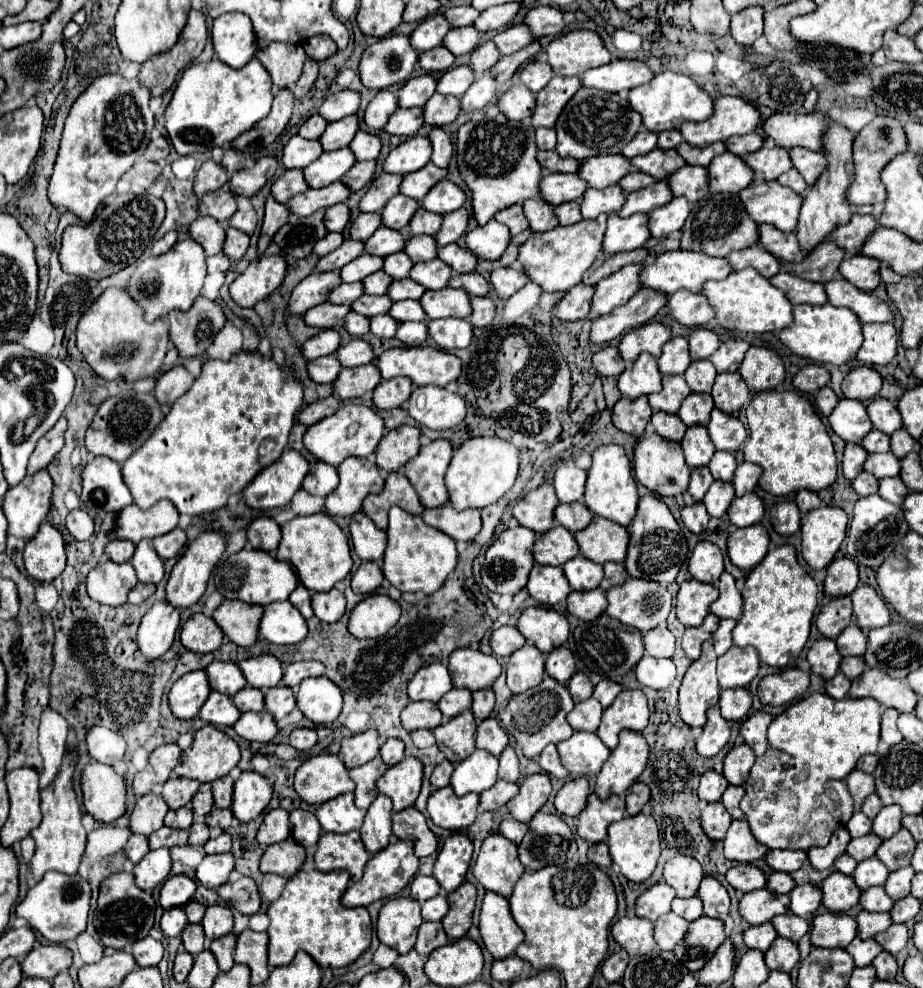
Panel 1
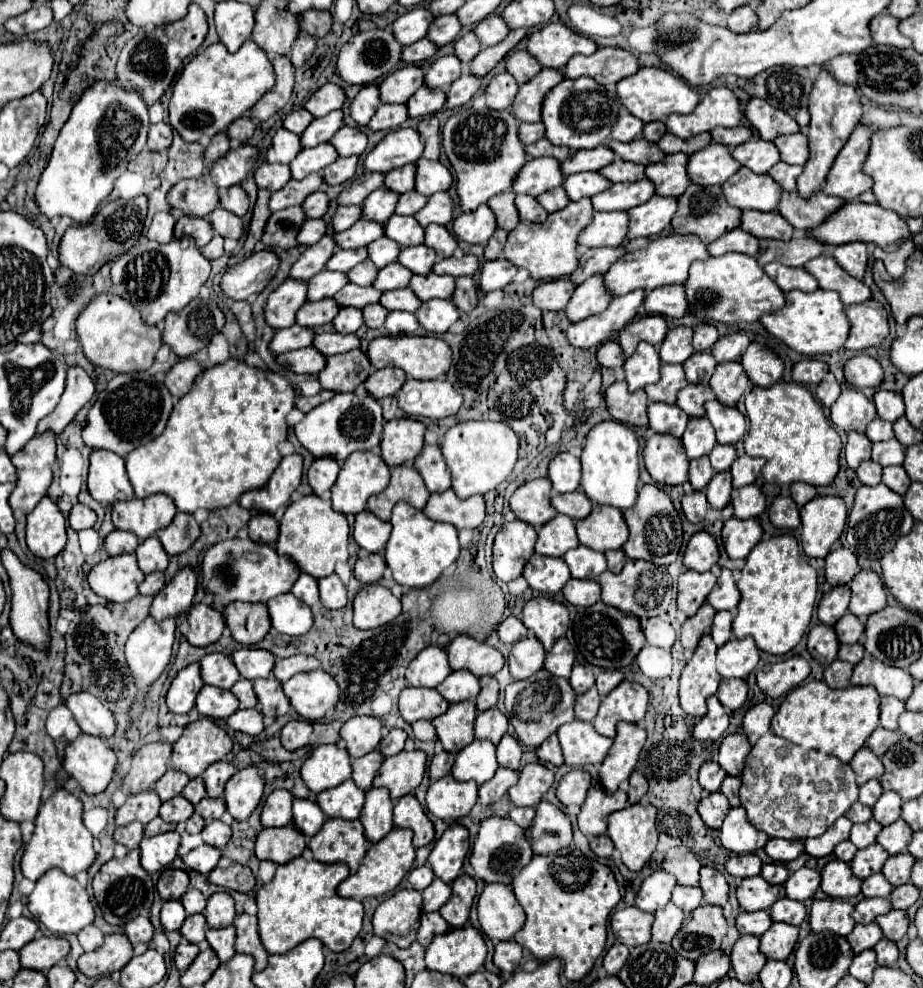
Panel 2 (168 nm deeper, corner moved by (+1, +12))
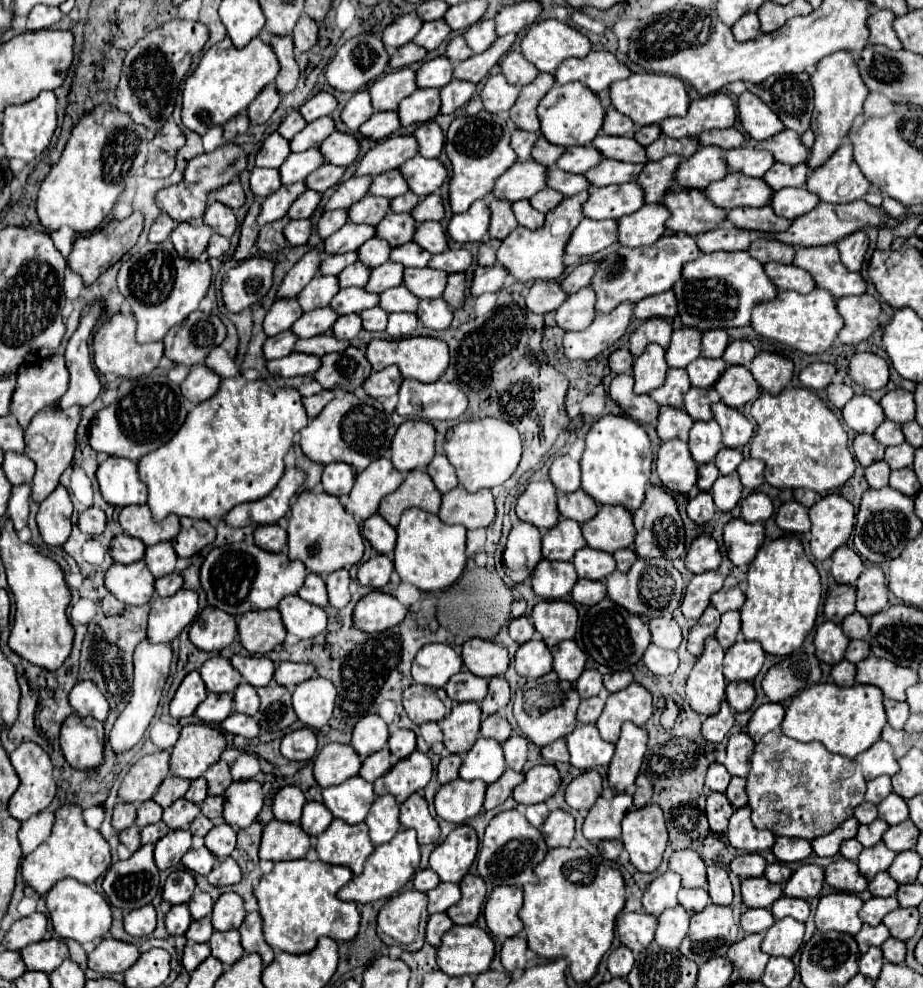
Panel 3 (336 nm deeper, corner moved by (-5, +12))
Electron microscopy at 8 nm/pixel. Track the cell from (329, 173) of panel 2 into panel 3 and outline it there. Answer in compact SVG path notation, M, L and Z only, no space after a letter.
M322 164L322 168L314 170L306 180L306 188L310 190L316 190L316 192L326 192L330 186L338 184L340 178L344 174L344 168L340 166L332 166L332 164Z

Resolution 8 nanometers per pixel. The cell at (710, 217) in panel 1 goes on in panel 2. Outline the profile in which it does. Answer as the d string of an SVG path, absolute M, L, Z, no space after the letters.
M690 184L688 190L678 198L678 212L672 218L672 230L676 234L696 234L704 244L714 242L726 232L740 228L740 208L732 208L724 196L720 196L720 186L700 186Z

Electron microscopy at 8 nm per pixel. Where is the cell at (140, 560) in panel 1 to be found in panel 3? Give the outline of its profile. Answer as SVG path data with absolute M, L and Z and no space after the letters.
M160 542L160 544L146 548L144 562L156 578L172 574L174 568L176 568L176 560L178 560L178 556L176 556L170 542Z

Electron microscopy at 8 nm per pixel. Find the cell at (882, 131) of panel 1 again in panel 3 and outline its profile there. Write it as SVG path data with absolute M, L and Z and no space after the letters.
M846 144L840 146L822 168L810 170L806 188L814 192L820 202L846 204L860 200L868 192L870 182L852 158L852 144Z

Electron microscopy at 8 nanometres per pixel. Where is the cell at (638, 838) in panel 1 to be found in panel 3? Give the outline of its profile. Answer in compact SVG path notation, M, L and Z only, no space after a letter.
M648 804L630 810L622 820L622 842L630 854L630 862L640 872L654 872L662 862L668 842L662 808L658 808L658 804Z

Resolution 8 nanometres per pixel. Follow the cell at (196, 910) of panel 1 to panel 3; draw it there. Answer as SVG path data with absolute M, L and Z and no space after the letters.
M196 890L194 896L192 896L192 900L190 900L192 918L194 918L194 920L200 920L200 918L210 916L210 914L212 914L212 906L214 906L214 902L212 902L210 894L206 894L206 892L202 892L202 890Z

